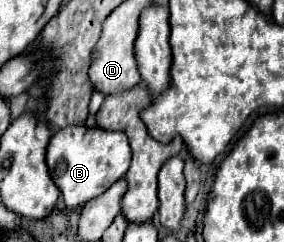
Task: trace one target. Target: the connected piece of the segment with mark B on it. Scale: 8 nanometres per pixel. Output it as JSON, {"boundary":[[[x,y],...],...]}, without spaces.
{"boundary":[[[84,125],[66,127],[52,135],[46,151],[46,165],[52,181],[62,193],[66,209],[78,209],[124,177],[130,167],[130,145],[124,133],[110,133],[98,127],[88,129]]]}

